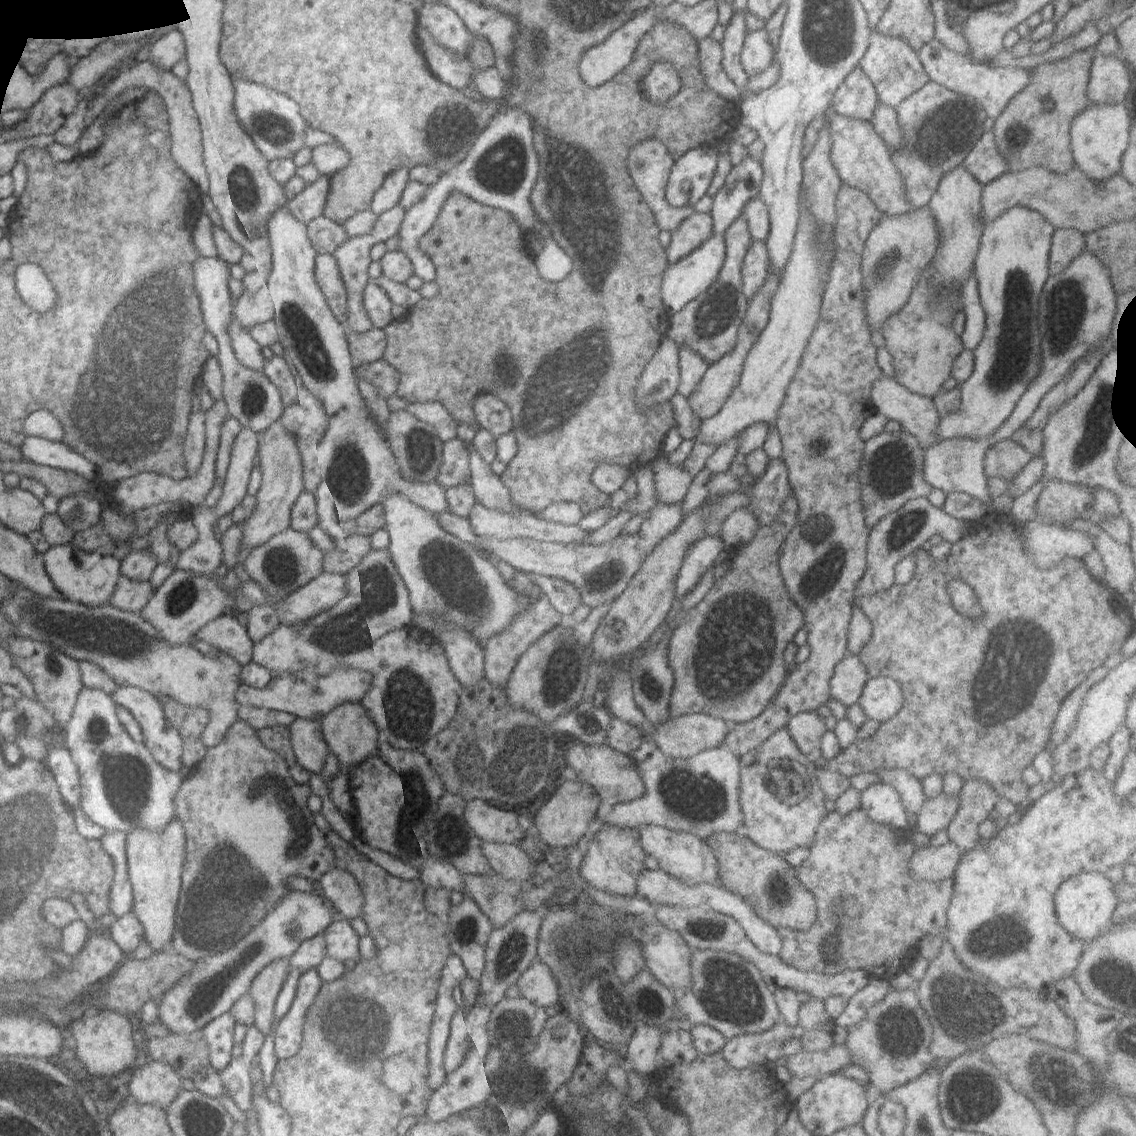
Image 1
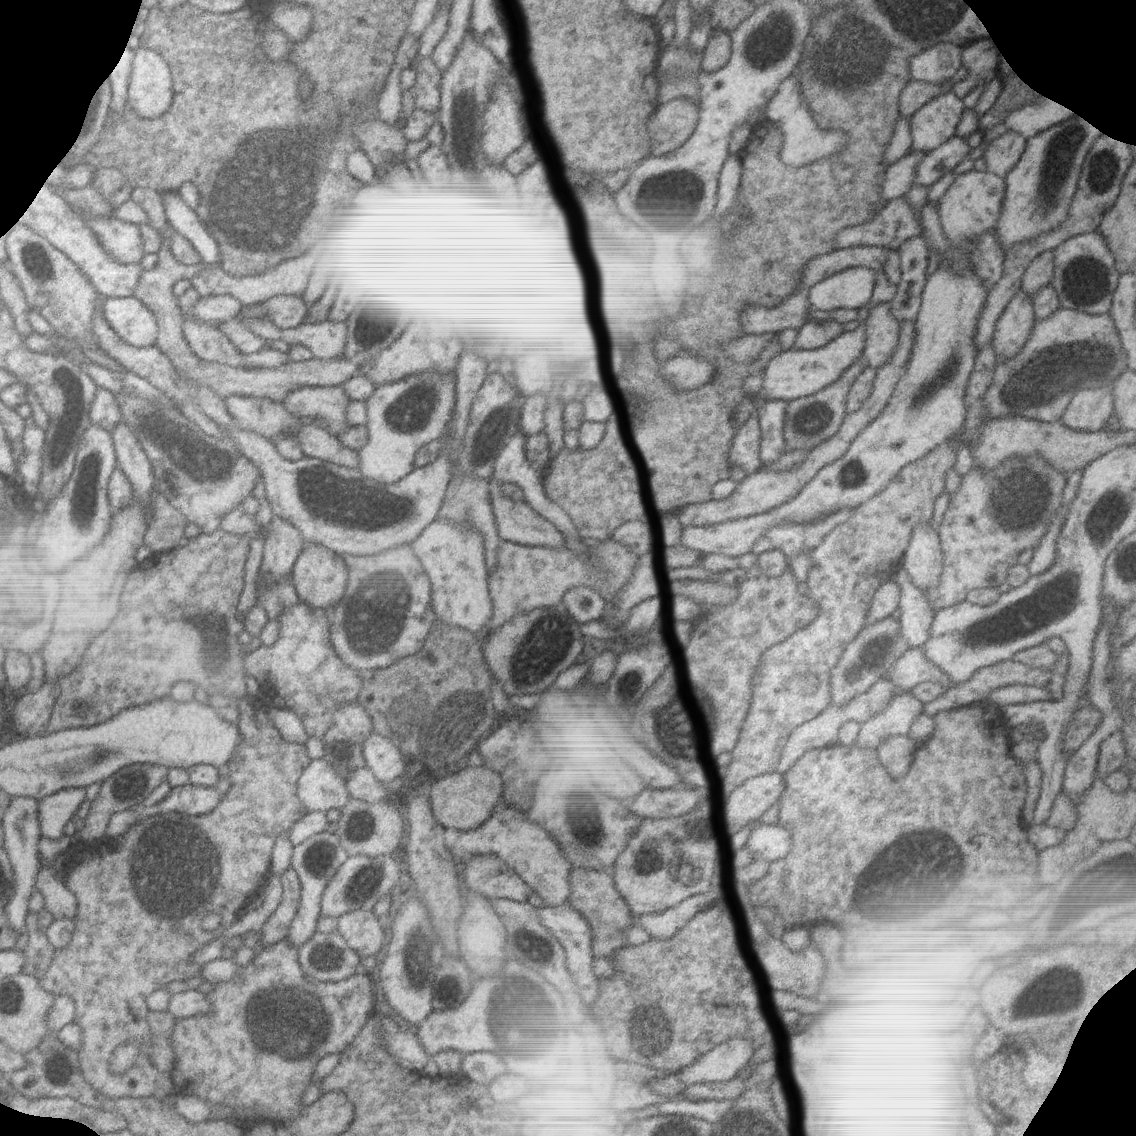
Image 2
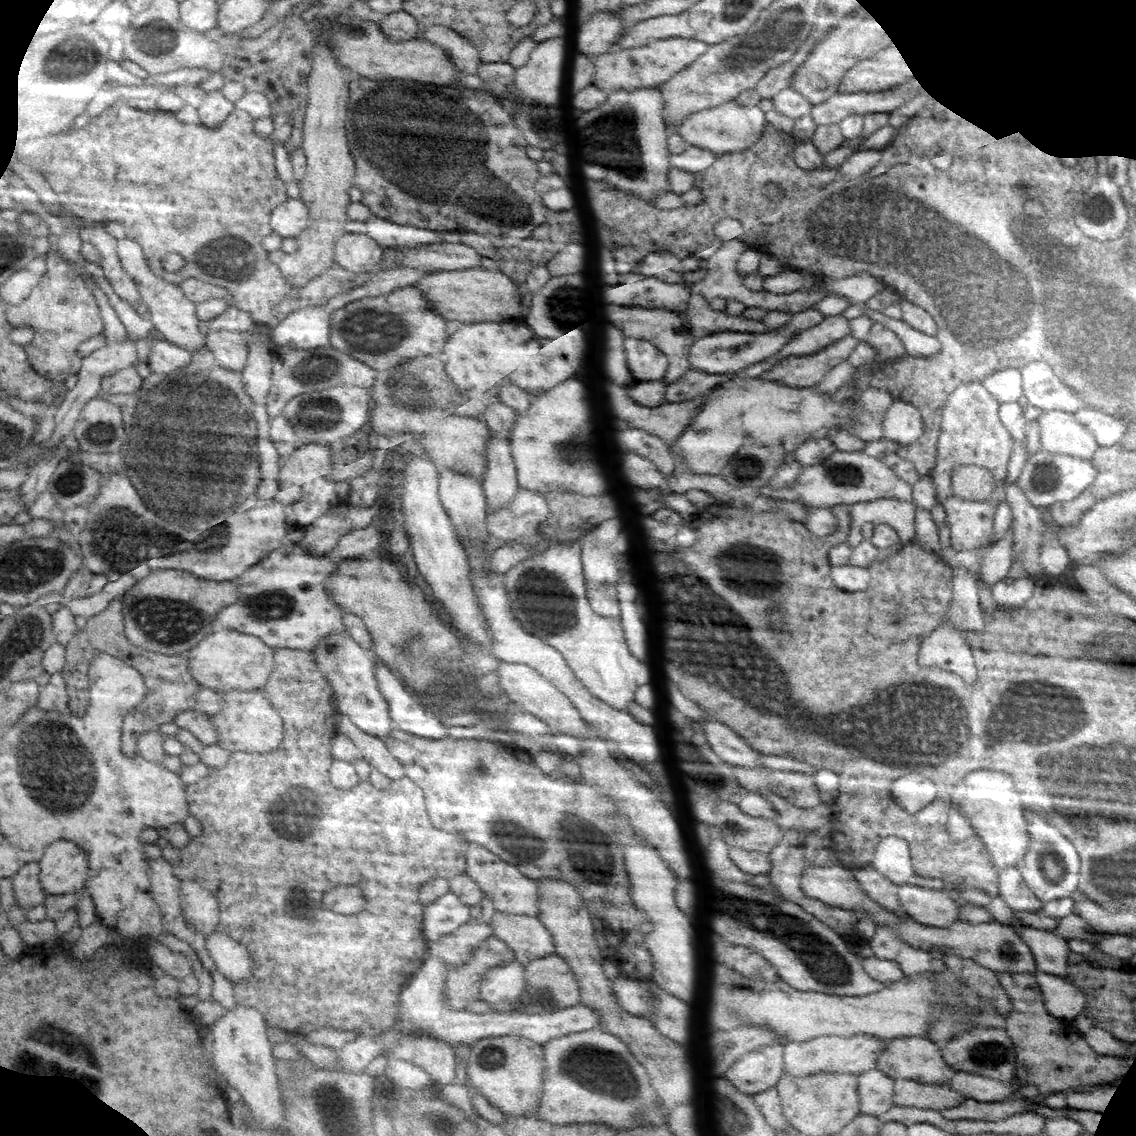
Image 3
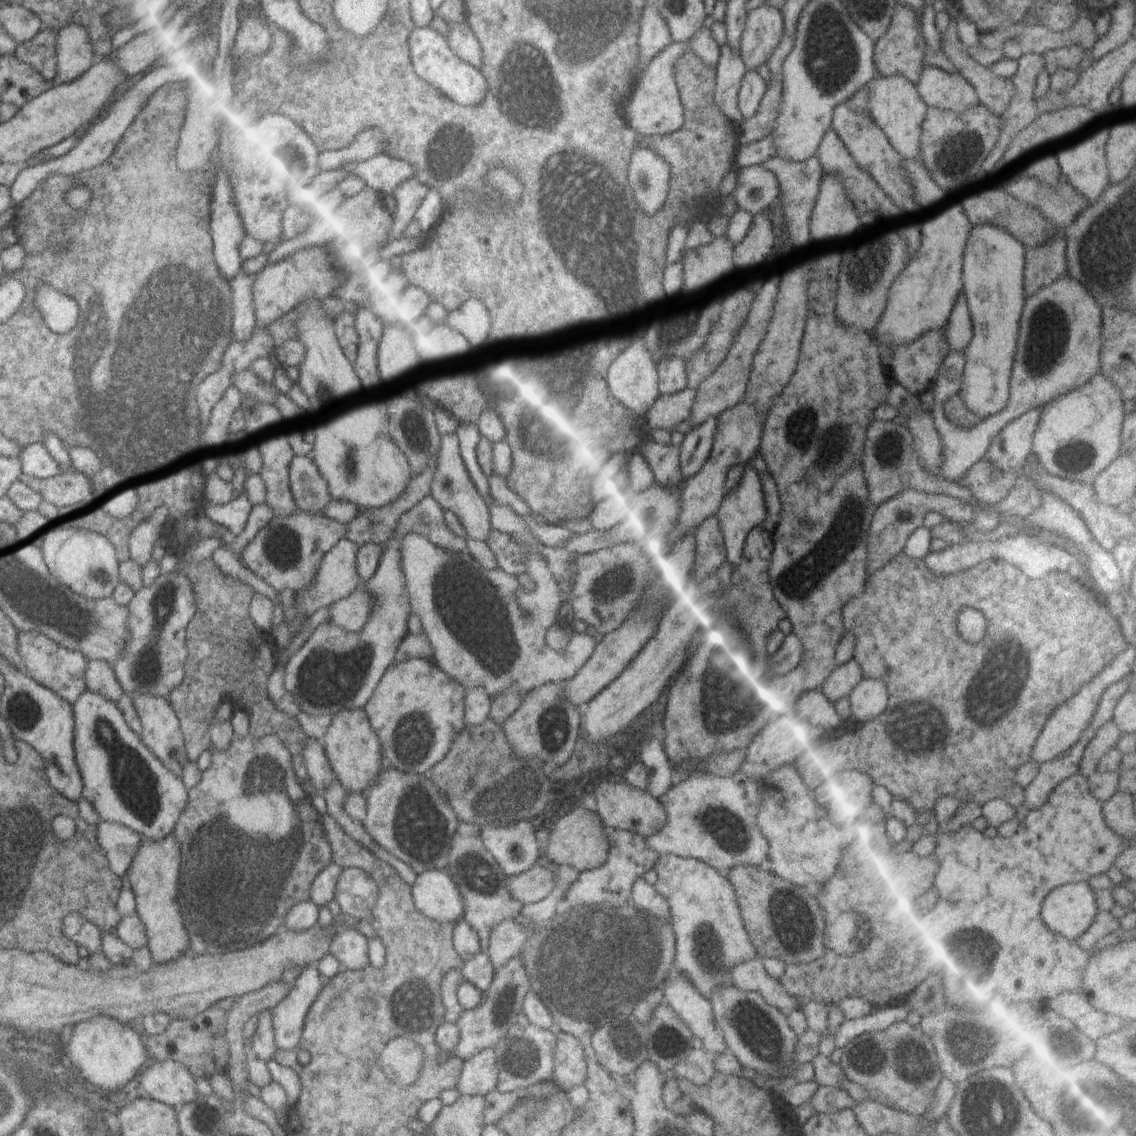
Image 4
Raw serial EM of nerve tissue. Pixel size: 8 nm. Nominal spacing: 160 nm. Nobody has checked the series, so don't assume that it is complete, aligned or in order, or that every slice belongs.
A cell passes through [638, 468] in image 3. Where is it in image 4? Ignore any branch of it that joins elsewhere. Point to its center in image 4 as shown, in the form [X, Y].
[452, 488]

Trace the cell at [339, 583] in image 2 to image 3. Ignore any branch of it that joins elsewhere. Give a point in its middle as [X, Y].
[479, 295]

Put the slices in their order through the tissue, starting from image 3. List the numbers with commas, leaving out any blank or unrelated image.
3, 4, 1, 2

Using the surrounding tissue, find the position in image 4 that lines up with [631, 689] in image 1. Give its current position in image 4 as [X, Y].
[640, 705]

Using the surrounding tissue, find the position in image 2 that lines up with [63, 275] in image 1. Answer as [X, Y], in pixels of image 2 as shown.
[263, 61]

